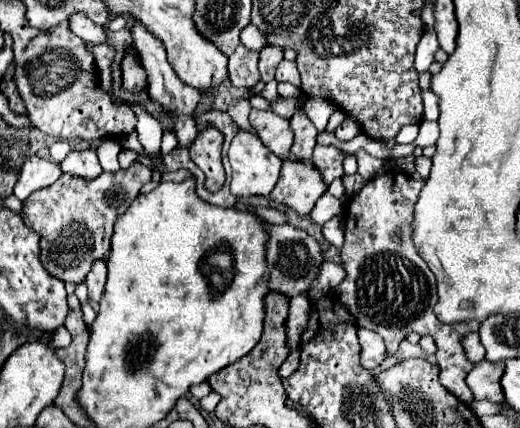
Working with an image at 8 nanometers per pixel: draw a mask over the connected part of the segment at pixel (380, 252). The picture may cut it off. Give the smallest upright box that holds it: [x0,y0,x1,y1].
[337,170,481,404]

